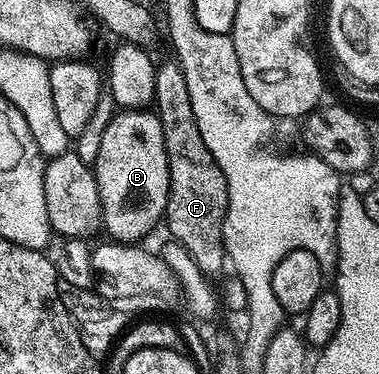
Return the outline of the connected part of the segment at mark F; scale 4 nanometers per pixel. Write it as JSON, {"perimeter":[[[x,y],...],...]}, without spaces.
{"perimeter":[[[169,58],[156,67],[156,90],[154,91],[153,107],[160,126],[164,130],[164,146],[168,154],[168,202],[164,224],[170,227],[169,235],[188,250],[188,254],[195,259],[200,270],[205,274],[218,272],[227,263],[226,247],[222,241],[222,231],[226,221],[226,207],[228,206],[228,182],[224,170],[212,158],[212,150],[204,146],[204,138],[200,138],[200,126],[196,126],[196,114],[192,114],[192,98],[188,98],[188,82],[184,82],[184,70],[178,65],[177,59]]]}

